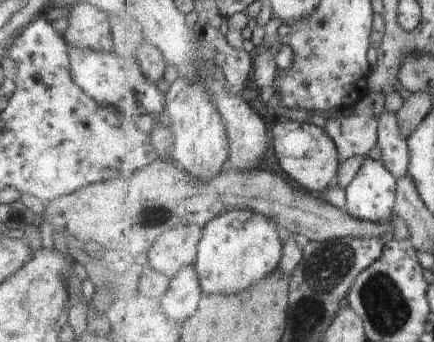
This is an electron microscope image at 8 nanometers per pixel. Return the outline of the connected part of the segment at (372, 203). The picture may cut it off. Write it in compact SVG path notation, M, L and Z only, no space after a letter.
M368 156L364 167L358 171L356 179L347 187L347 203L344 208L354 217L368 223L385 223L392 221L396 215L395 207L398 201L399 180L387 166L384 159L375 160Z

